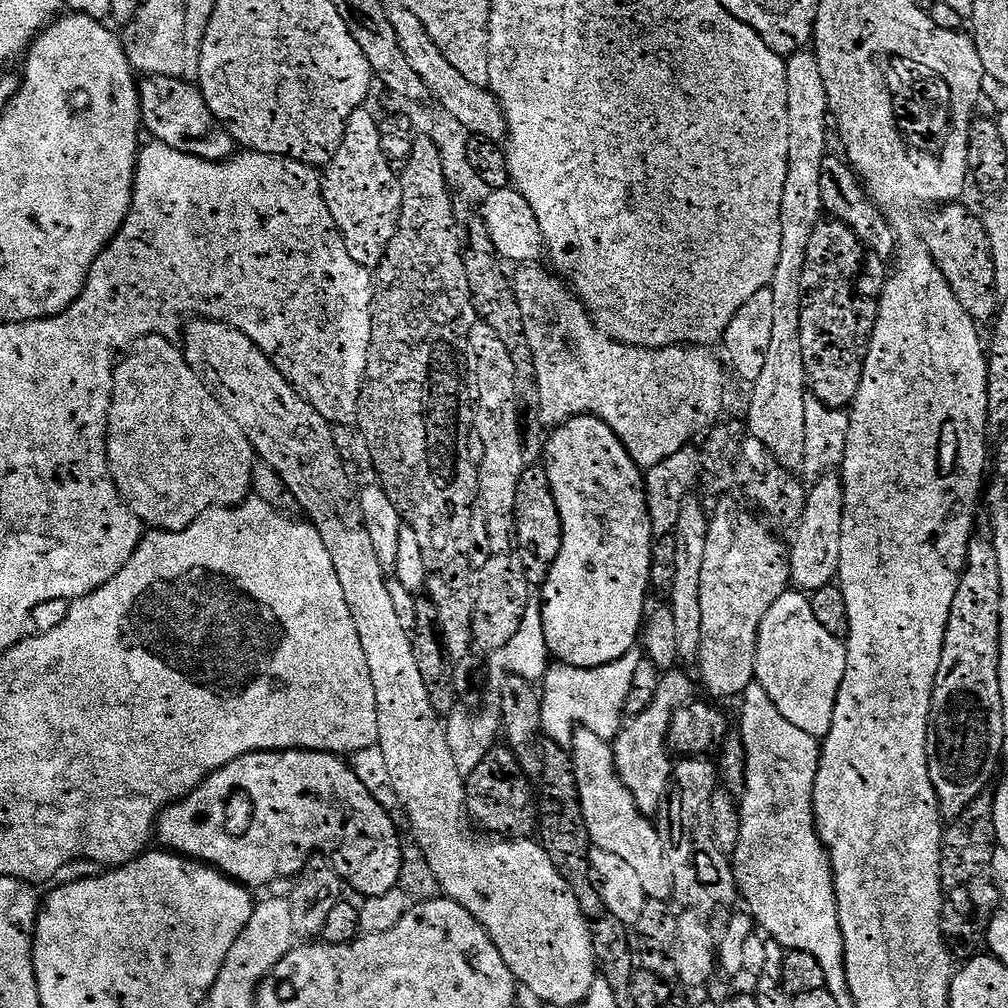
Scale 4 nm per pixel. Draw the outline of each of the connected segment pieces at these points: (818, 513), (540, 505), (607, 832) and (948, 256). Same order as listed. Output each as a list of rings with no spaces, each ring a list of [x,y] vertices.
[[[835,471],[827,472],[807,489],[804,509],[794,525],[796,537],[790,540],[788,568],[792,571],[791,583],[805,594],[817,592],[837,579],[840,570],[840,551],[842,550],[842,518],[844,517],[844,482]]]
[[[542,466],[525,467],[516,486],[514,509],[514,555],[529,585],[536,586],[548,575],[561,542],[560,515],[550,490],[548,475]]]
[[[577,727],[572,734],[570,755],[589,841],[597,848],[610,850],[610,854],[622,858],[631,866],[642,881],[647,899],[667,901],[673,895],[672,879],[668,863],[664,861],[660,833],[656,831],[655,823],[640,813],[632,795],[618,778],[609,741],[598,738],[598,734],[590,734],[590,730]]]
[[[964,202],[941,204],[932,211],[924,220],[922,233],[928,252],[972,319],[977,322],[991,321],[999,309],[1002,296],[996,286],[996,263],[983,219],[975,216]]]

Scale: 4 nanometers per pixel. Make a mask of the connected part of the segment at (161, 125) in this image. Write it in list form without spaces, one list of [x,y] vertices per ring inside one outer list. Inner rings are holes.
[[[144,76],[141,79],[141,84],[139,81],[138,84],[138,120],[142,125],[142,128],[145,128],[146,131],[149,132],[151,139],[155,141],[157,144],[165,144],[166,146],[170,146],[174,150],[182,150],[182,154],[190,154],[191,156],[197,156],[198,158],[202,158],[203,160],[224,160],[229,156],[233,155],[237,151],[238,145],[235,140],[233,140],[232,135],[227,132],[223,126],[219,124],[218,121],[214,118],[212,114],[210,114],[210,110],[206,106],[206,102],[202,98],[202,94],[200,93],[199,87],[187,84],[187,79],[177,78],[174,76]]]

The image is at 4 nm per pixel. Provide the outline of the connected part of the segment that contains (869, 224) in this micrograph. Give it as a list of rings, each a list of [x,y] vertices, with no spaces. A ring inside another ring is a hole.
[[[835,154],[825,156],[822,162],[822,178],[820,179],[820,201],[824,203],[824,212],[833,220],[841,220],[867,248],[878,253],[879,256],[892,258],[898,252],[898,235],[888,225],[885,209],[881,208],[875,200],[869,196],[856,171],[848,163],[847,159],[840,160]]]

